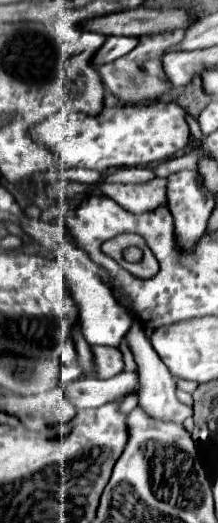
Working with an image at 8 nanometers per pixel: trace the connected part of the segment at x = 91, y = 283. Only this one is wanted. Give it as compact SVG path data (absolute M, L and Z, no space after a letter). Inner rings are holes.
M50 251L52 257L62 265L68 281L70 281L70 293L80 309L80 323L82 323L82 335L90 345L114 345L118 347L120 339L128 333L132 327L132 317L124 307L114 299L112 289L100 279L100 275L94 275L88 267L82 267L80 263L70 263L60 255L58 251Z

